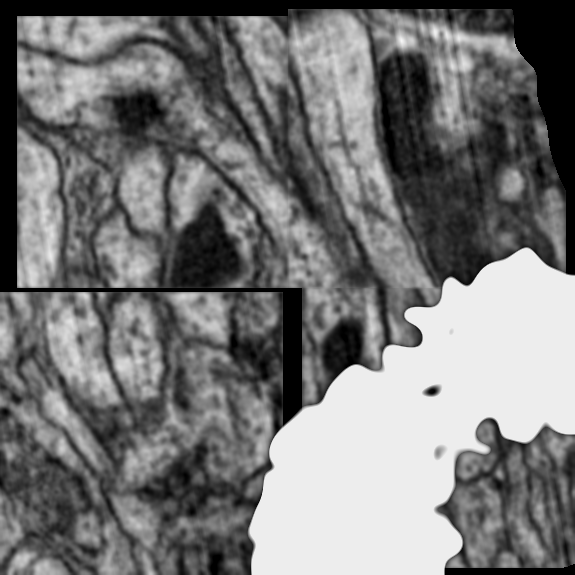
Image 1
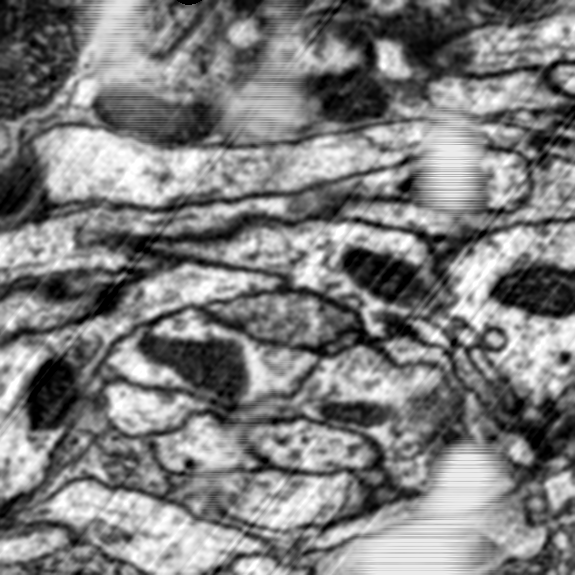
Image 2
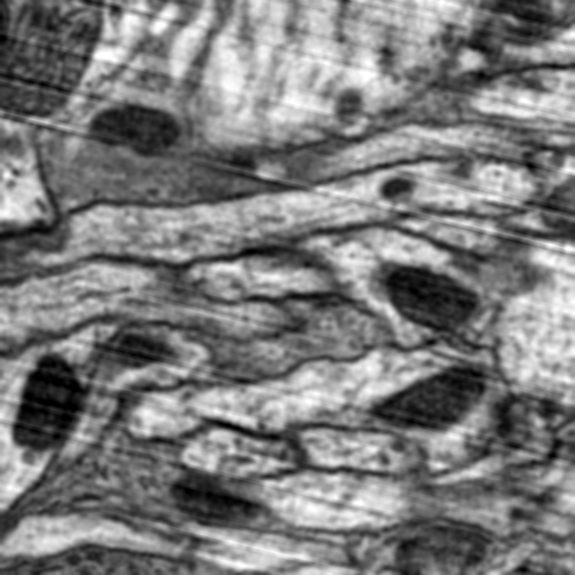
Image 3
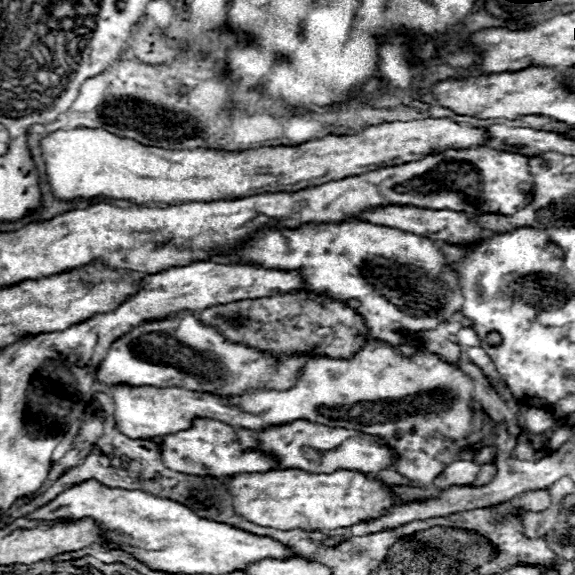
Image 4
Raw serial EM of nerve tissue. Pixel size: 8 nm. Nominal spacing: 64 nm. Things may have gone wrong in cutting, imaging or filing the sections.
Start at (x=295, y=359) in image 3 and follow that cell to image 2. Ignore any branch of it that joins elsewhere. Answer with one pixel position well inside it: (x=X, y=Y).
(x=300, y=319)

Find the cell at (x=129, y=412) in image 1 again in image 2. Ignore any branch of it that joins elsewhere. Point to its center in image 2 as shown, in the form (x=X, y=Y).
(x=373, y=478)

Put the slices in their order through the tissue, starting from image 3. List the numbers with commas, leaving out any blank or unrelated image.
3, 4, 2, 1

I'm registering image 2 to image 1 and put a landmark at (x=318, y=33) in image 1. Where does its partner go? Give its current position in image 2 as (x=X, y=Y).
(x=49, y=171)

